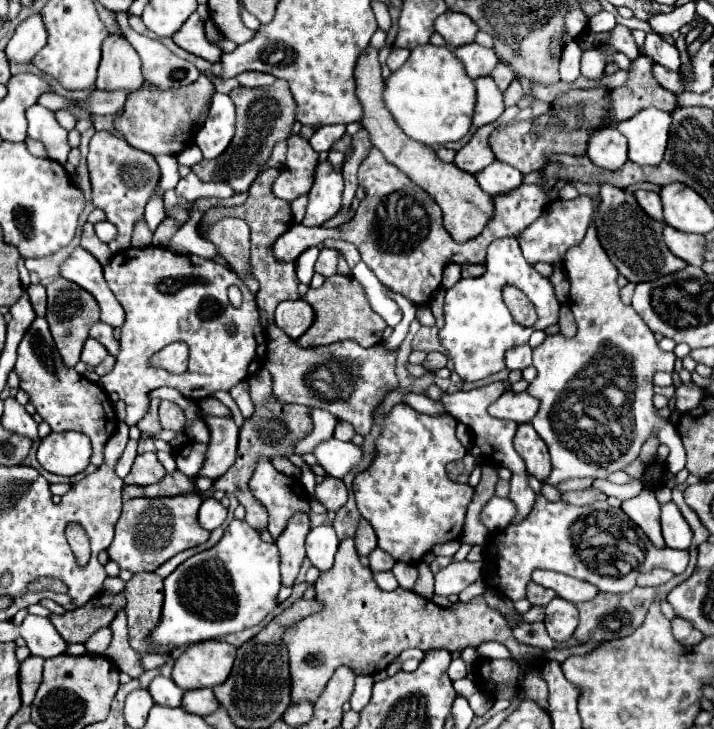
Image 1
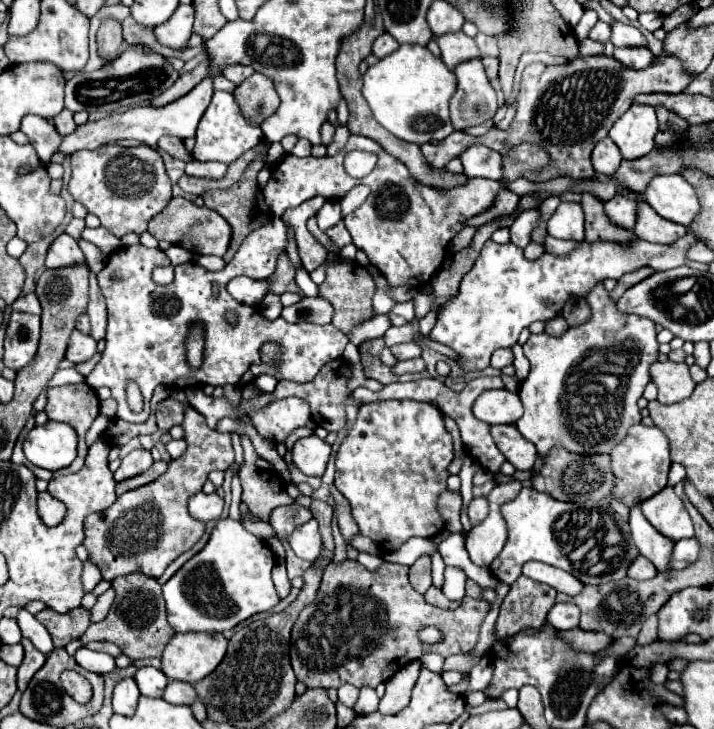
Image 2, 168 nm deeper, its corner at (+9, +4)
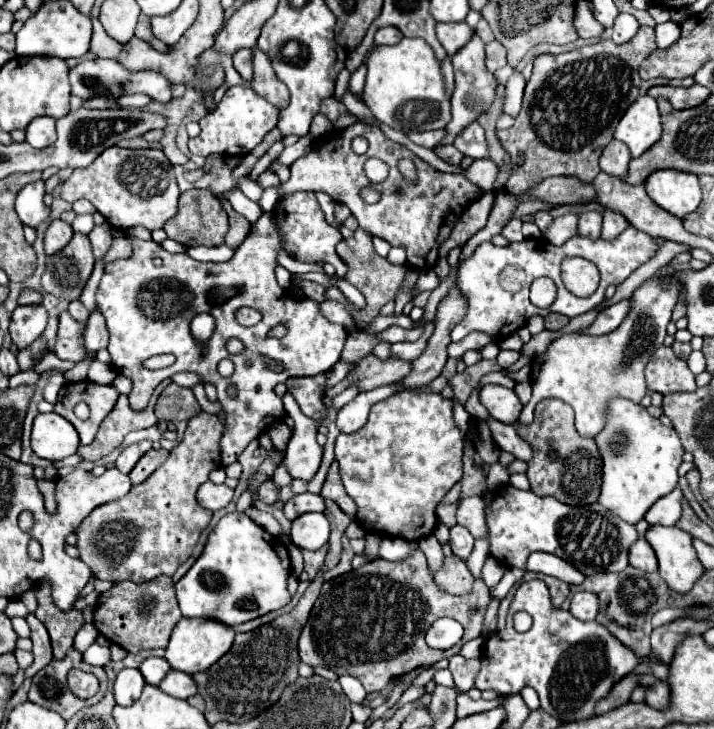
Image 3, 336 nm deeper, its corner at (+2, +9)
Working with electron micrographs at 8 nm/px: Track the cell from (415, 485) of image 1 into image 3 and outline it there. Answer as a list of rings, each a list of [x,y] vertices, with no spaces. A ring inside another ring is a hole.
[[[404,391],[376,403],[362,429],[336,439],[342,483],[358,505],[356,521],[378,537],[418,541],[432,535],[438,525],[436,505],[462,477],[462,449],[450,399]]]

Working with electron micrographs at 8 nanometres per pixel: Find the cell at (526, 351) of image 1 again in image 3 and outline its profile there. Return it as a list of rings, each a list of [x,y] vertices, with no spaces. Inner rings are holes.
[[[502,349],[502,351],[498,353],[496,361],[502,365],[502,369],[506,369],[506,367],[510,367],[512,363],[516,363],[516,361],[518,361],[518,357],[520,357],[520,353],[518,353],[518,351],[506,351],[506,349]]]

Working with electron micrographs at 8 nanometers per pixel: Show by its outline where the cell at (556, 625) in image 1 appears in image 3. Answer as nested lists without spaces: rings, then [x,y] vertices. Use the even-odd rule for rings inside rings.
[[[580,591],[570,601],[570,613],[580,621],[594,621],[598,613],[598,597],[588,591]]]

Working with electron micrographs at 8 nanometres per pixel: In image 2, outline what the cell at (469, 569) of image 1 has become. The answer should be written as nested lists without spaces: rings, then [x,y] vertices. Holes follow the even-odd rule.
[[[435,550],[435,554],[431,558],[433,558],[433,584],[441,586],[443,584],[443,570],[445,570],[443,558],[441,558],[441,554],[437,550]]]

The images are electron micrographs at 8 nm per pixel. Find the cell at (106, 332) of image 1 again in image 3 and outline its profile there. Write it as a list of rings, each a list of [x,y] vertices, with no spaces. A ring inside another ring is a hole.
[[[70,301],[70,307],[68,307],[68,311],[70,311],[70,315],[74,317],[74,319],[78,319],[78,321],[88,321],[88,309],[82,305],[82,301]]]

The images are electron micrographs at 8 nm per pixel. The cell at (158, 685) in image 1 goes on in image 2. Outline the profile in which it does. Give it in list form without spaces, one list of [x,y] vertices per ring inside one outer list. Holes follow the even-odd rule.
[[[139,668],[135,674],[135,682],[139,686],[139,692],[143,696],[151,696],[151,698],[159,698],[163,696],[163,690],[167,686],[167,676],[157,670],[157,668]]]

